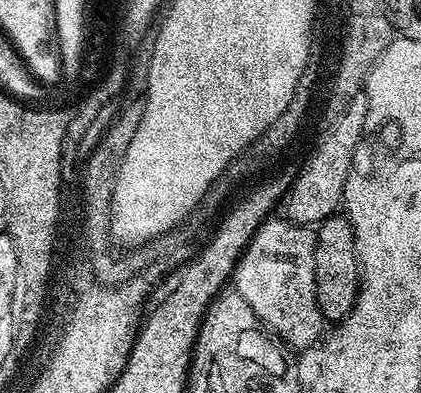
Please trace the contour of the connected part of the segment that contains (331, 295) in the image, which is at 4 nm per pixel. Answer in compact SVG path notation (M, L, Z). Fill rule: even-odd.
M336 213L318 224L315 232L315 288L324 320L334 325L353 309L359 292L359 258L351 223Z

